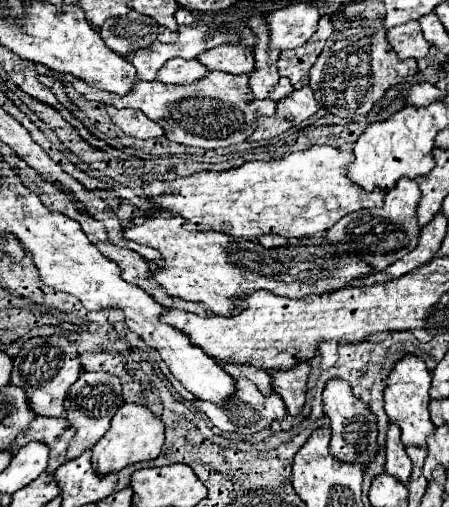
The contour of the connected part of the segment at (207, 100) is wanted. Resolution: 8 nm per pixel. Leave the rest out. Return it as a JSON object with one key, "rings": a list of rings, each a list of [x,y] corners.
{"rings":[[[47,71],[47,75],[57,77],[59,81],[67,81],[73,85],[77,93],[81,93],[89,101],[99,101],[103,105],[113,105],[115,109],[139,109],[149,119],[159,123],[169,141],[201,147],[201,149],[221,149],[241,141],[247,141],[257,127],[257,119],[261,115],[273,115],[275,101],[271,99],[255,99],[249,89],[249,75],[231,75],[223,71],[209,71],[203,79],[197,79],[187,85],[163,85],[161,81],[137,81],[133,89],[119,97],[109,95],[109,91],[99,91],[97,87],[87,87],[77,77],[67,73]]]}

